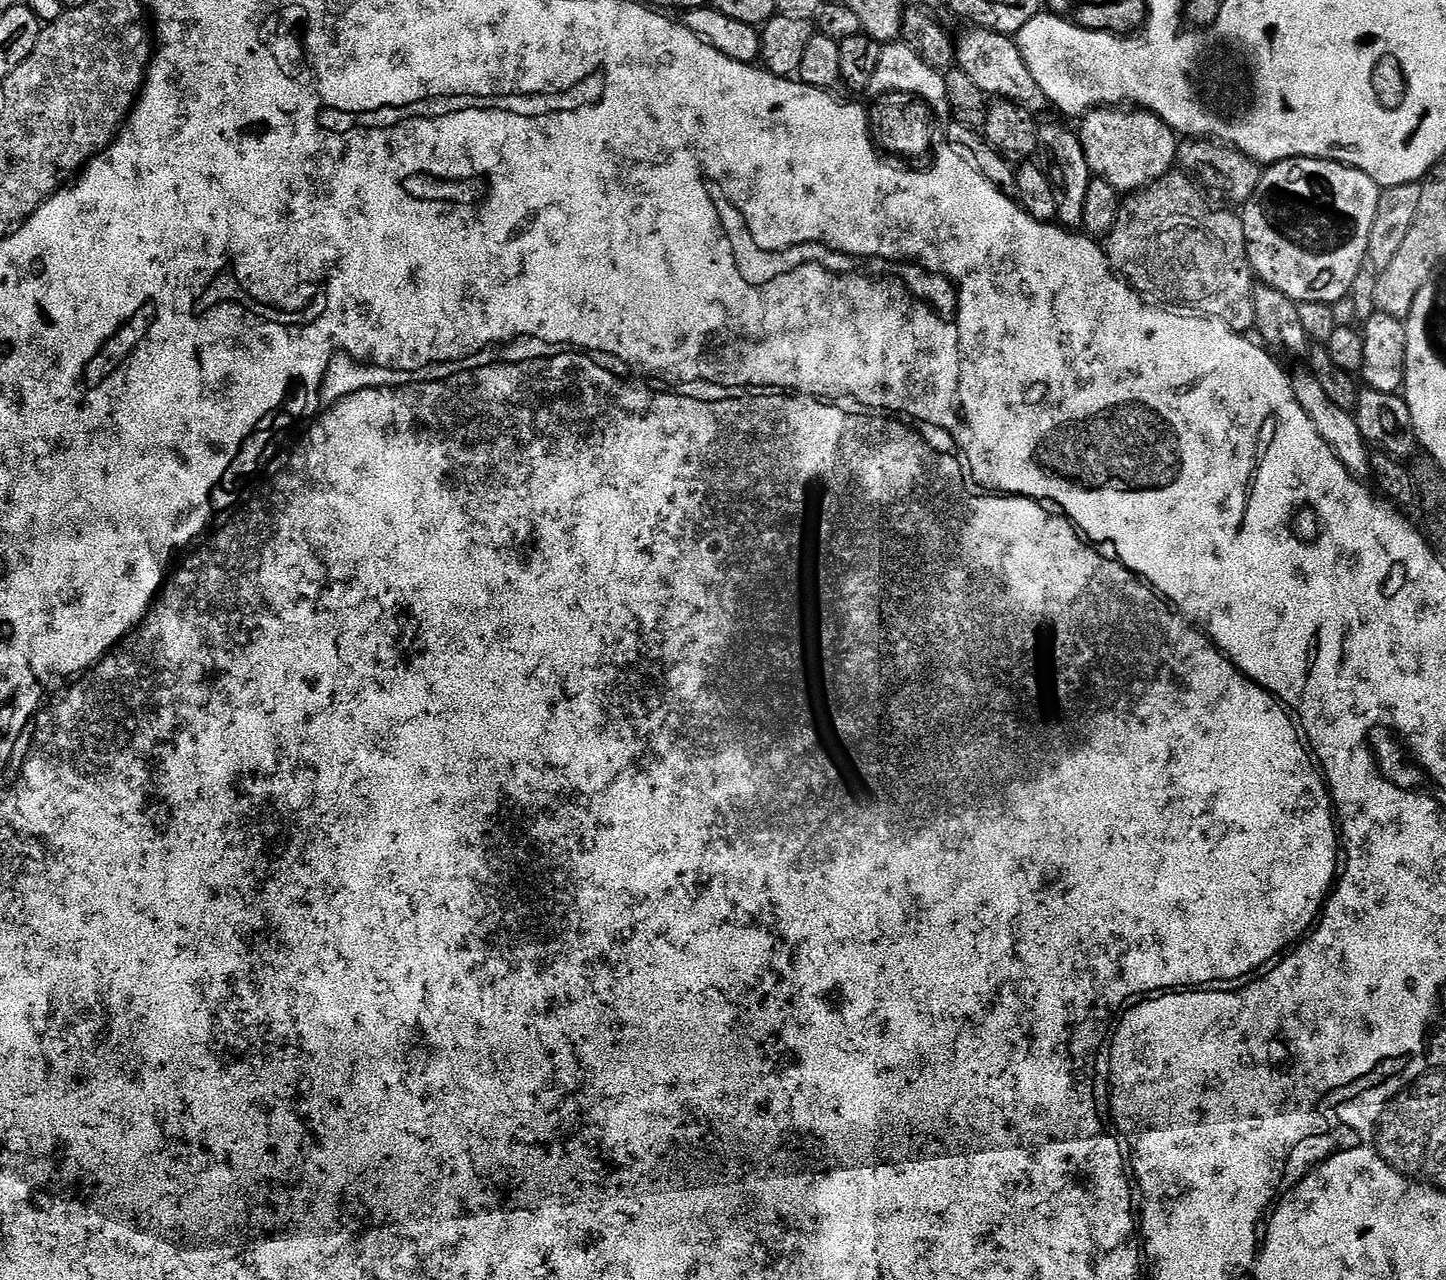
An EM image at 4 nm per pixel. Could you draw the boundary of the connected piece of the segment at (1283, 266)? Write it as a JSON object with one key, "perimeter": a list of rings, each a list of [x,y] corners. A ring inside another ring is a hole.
{"perimeter":[[[1297,156],[1295,160],[1282,160],[1279,164],[1270,164],[1263,169],[1258,186],[1254,194],[1242,206],[1244,222],[1244,236],[1248,240],[1248,260],[1252,263],[1253,273],[1263,283],[1282,290],[1291,300],[1300,304],[1326,303],[1335,306],[1339,300],[1349,295],[1348,291],[1356,284],[1360,276],[1360,267],[1368,260],[1370,234],[1374,230],[1374,214],[1378,214],[1378,202],[1381,194],[1380,185],[1372,181],[1361,168],[1354,168],[1347,164],[1340,164],[1337,160],[1318,160],[1310,156]]]}

